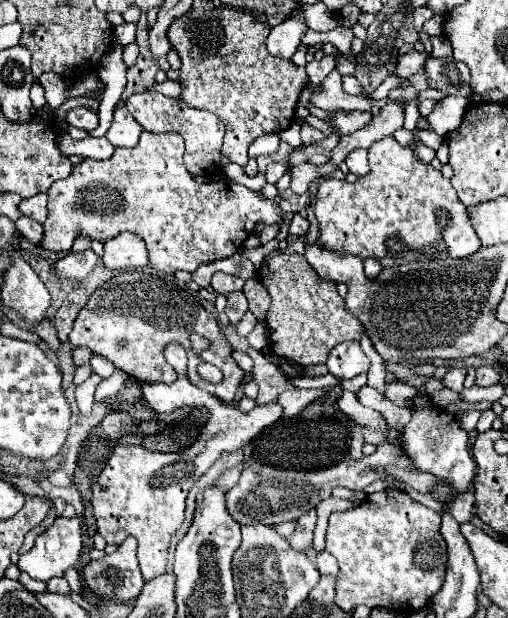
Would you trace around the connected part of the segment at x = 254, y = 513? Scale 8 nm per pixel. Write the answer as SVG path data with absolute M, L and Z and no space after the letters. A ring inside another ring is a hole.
M382 442L376 448L376 452L370 456L364 456L360 460L346 458L330 468L314 470L314 472L280 470L280 468L272 468L272 466L264 466L264 464L254 464L250 468L244 468L238 484L230 492L226 492L226 508L228 508L230 516L234 516L234 520L242 526L246 526L246 524L274 526L274 524L280 524L286 520L300 518L306 510L314 508L320 500L330 498L330 492L336 486L344 486L350 490L364 490L374 480L384 478L384 474L410 484L412 488L416 488L422 494L432 494L432 488L446 484L442 478L436 478L436 476L430 476L426 472L412 468L410 460L406 458L406 454L402 452L400 446Z

